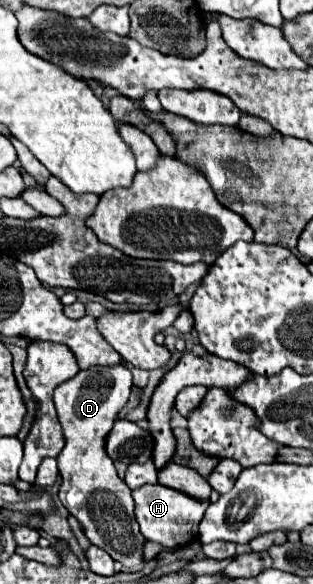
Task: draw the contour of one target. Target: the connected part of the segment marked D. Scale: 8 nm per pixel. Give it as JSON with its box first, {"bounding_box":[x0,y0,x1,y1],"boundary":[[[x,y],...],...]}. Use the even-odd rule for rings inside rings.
{"bounding_box":[53,363,145,567],"boundary":[[[125,363],[111,367],[89,367],[75,377],[63,381],[53,395],[59,423],[65,435],[65,447],[57,457],[63,483],[59,487],[59,499],[73,517],[79,519],[89,541],[105,549],[123,567],[135,567],[141,559],[141,547],[145,543],[139,533],[139,525],[133,515],[131,489],[117,477],[113,459],[105,451],[107,435],[113,429],[119,411],[129,403],[133,387],[133,375]],[[71,491],[85,495],[85,501],[71,501]]]}

